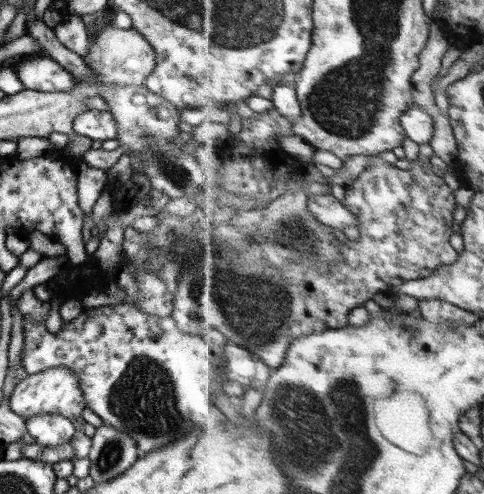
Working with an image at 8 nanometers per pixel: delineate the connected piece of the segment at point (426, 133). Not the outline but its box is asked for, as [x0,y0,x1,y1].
[402,103,436,144]

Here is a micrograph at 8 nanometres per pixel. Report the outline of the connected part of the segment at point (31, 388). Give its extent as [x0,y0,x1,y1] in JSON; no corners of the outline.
[9,366,85,420]

